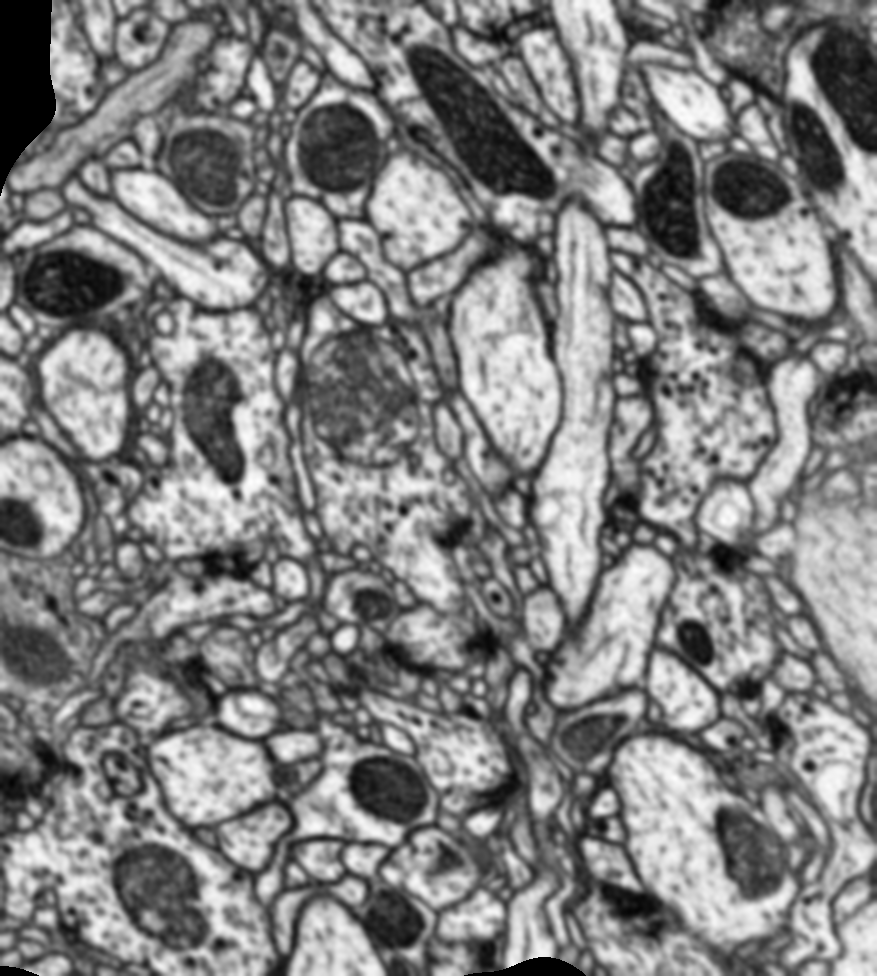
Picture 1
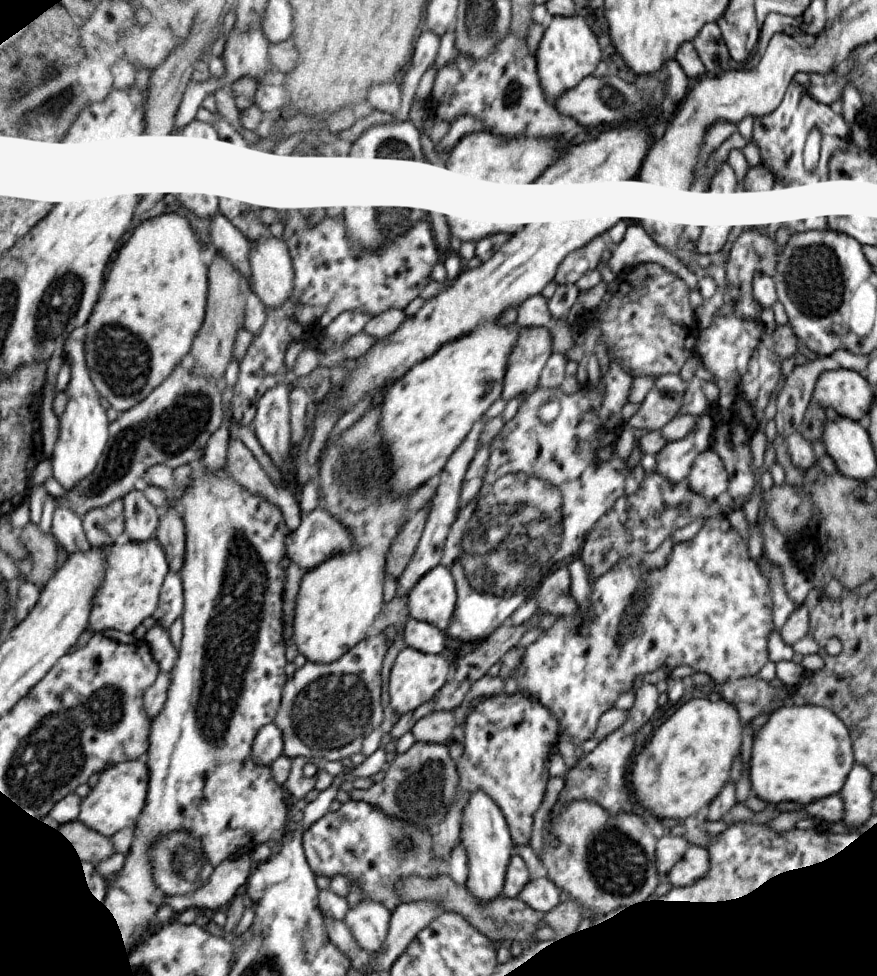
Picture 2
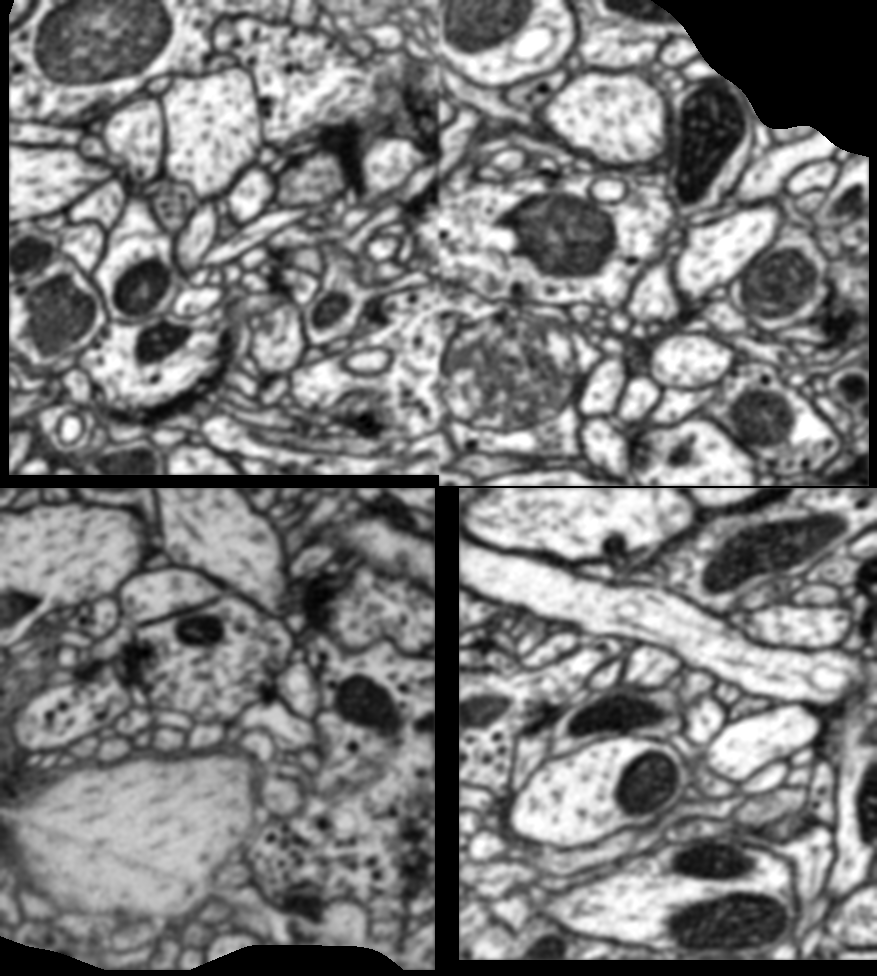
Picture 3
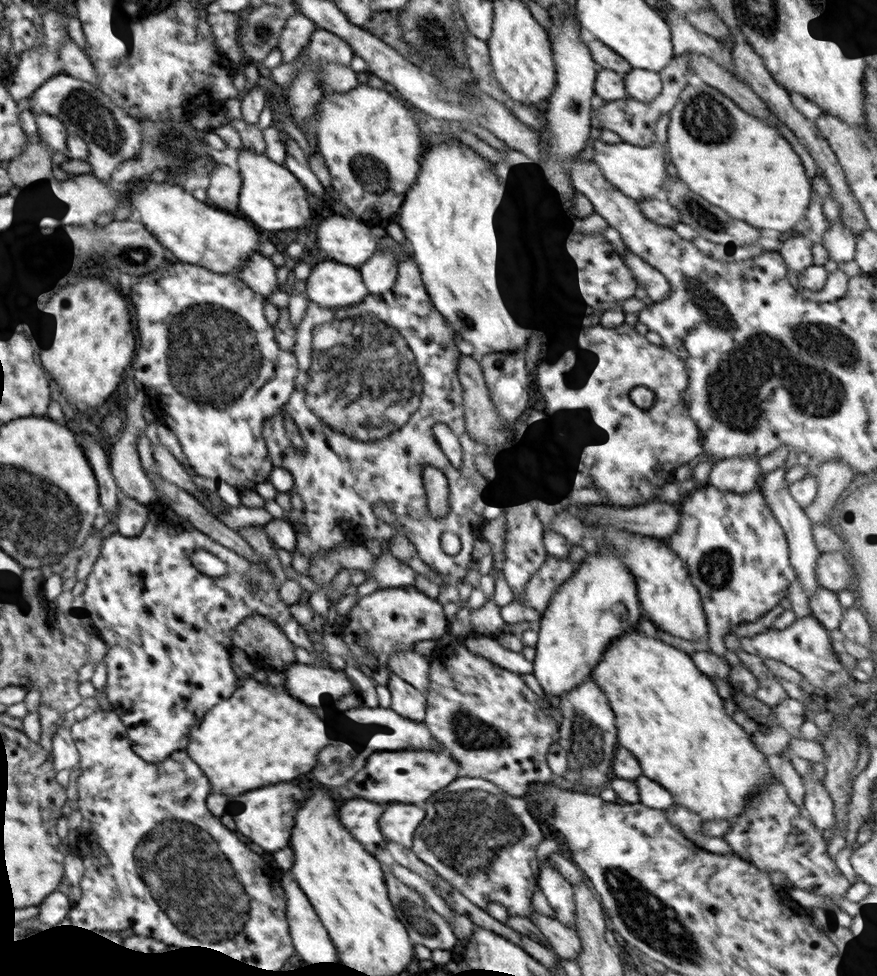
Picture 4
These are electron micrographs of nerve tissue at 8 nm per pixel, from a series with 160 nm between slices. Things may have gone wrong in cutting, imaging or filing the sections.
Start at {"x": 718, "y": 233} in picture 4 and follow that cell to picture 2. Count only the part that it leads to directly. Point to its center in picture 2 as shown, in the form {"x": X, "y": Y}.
{"x": 172, "y": 425}

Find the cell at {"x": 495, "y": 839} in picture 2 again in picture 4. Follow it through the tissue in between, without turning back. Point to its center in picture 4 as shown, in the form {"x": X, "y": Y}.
{"x": 197, "y": 233}

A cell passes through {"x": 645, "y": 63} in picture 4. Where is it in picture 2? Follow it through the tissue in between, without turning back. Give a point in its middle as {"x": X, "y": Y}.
{"x": 84, "y": 425}

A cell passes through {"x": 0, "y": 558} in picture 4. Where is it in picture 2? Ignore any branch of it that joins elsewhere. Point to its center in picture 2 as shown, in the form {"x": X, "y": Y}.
{"x": 857, "y": 794}

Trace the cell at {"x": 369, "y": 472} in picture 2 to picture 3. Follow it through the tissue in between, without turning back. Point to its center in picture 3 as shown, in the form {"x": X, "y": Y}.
{"x": 693, "y": 471}

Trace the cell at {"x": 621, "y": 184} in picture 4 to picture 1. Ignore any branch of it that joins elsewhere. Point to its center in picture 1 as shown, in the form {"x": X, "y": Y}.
{"x": 522, "y": 173}

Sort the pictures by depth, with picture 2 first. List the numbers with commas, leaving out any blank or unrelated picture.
2, 1, 3, 4

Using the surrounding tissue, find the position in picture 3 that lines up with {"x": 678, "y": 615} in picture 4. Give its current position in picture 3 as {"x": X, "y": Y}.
{"x": 175, "y": 589}

